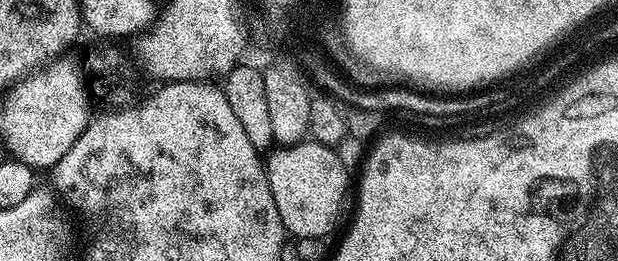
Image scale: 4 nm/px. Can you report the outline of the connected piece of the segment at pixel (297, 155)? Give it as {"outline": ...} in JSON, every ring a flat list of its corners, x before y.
{"outline":[[305,140,294,146,273,149,267,155,266,169,270,192,274,196,274,204,278,204,278,216,282,220,285,231,296,240,304,237,327,239,340,218,340,209,343,208,344,197,348,194,350,172,342,164,339,153,331,146]]}

